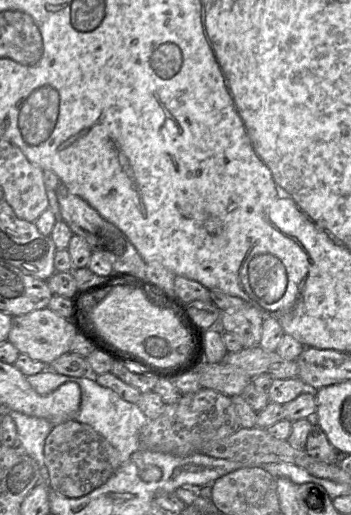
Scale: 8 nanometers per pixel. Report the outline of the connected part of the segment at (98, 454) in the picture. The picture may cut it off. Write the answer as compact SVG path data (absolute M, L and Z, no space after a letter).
M69 420L54 425L44 444L49 488L68 498L82 497L102 486L119 468L119 452L91 426Z

